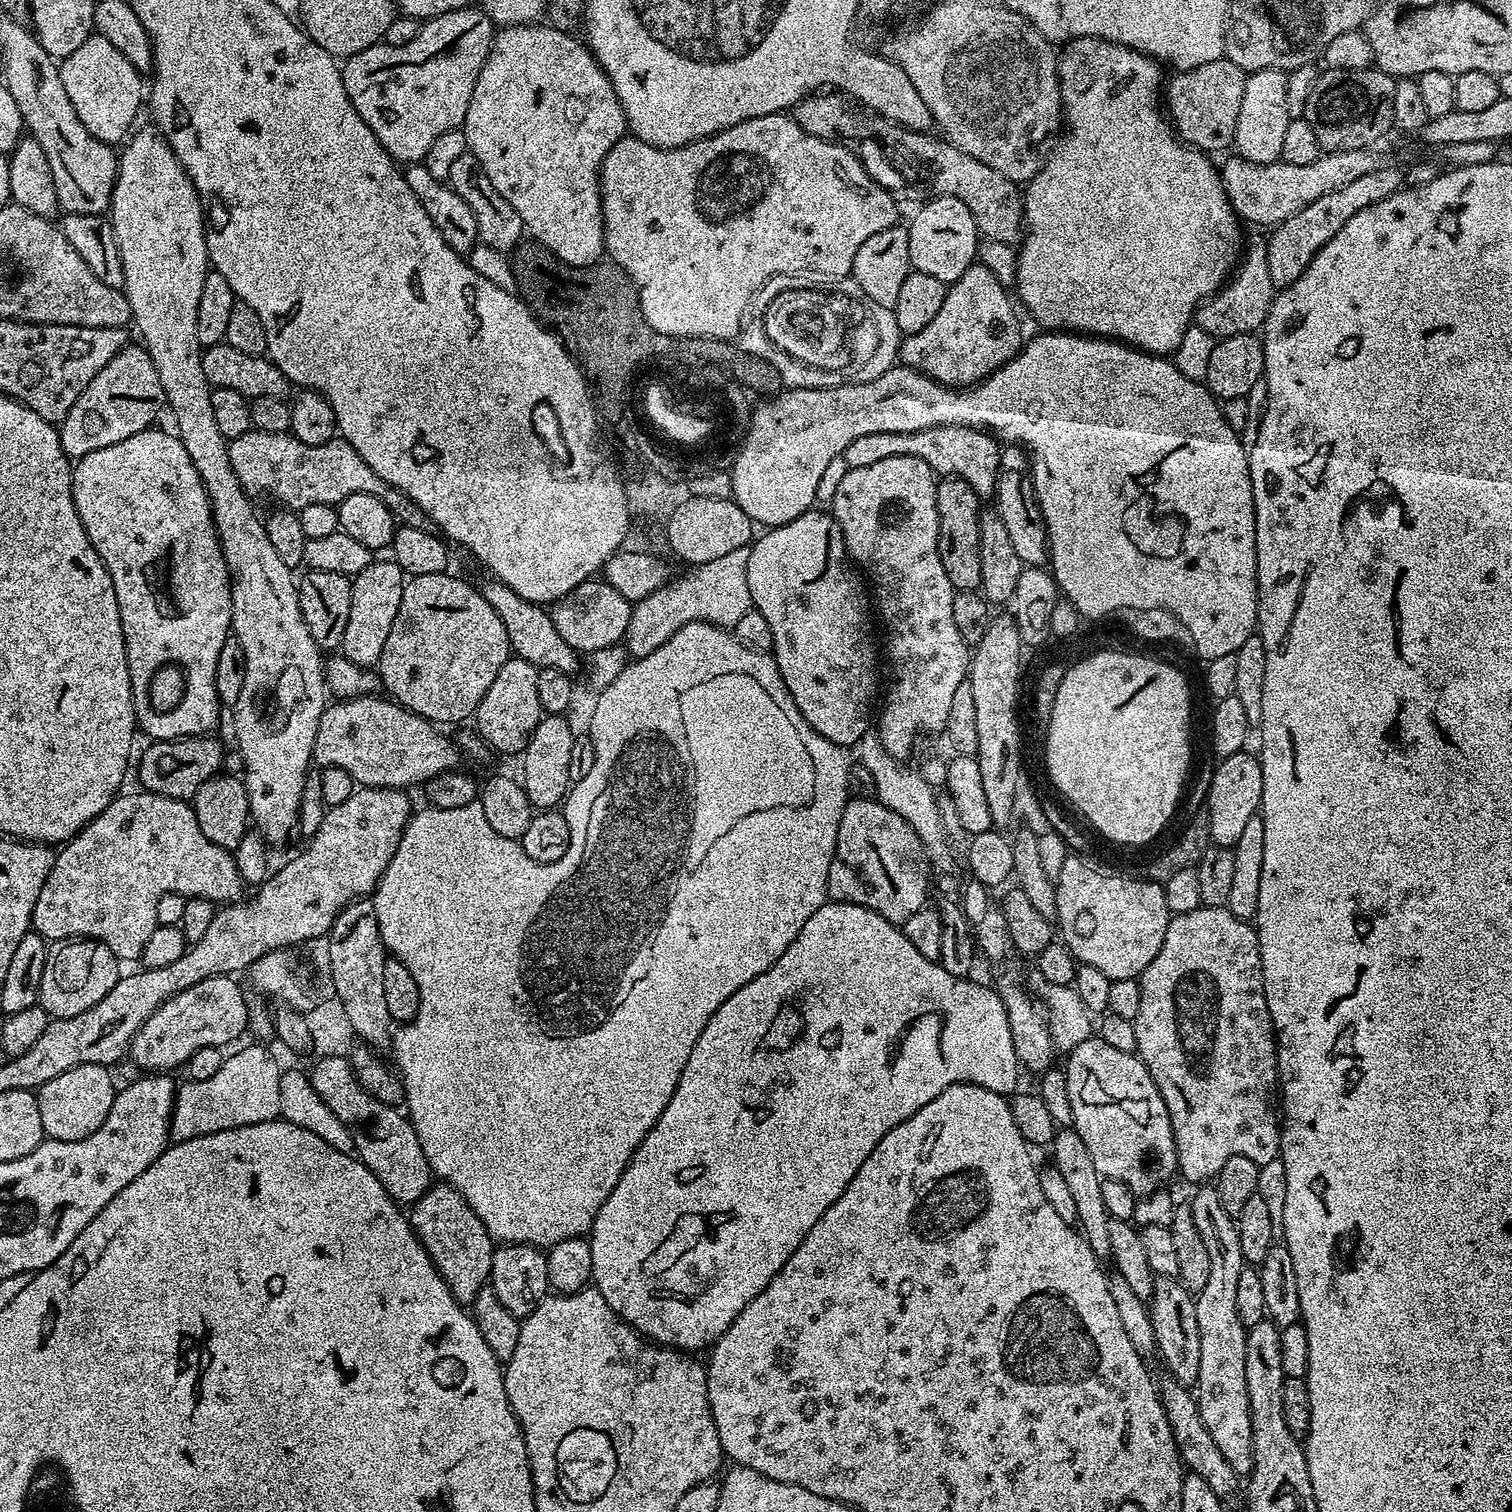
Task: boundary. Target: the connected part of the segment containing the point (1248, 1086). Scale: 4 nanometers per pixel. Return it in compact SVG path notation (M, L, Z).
M1201 906L1198 910L1192 910L1186 914L1175 914L1169 919L1166 926L1166 938L1162 938L1162 950L1158 950L1158 954L1154 954L1154 962L1150 962L1150 966L1146 966L1146 970L1139 976L1140 989L1142 990L1142 1003L1138 1014L1134 1021L1134 1034L1138 1034L1138 1046L1135 1050L1135 1055L1140 1057L1140 1060L1146 1066L1146 1070L1150 1074L1150 1078L1154 1078L1154 1082L1158 1086L1158 1090L1162 1094L1162 1102L1166 1102L1166 1110L1170 1114L1170 1122L1174 1130L1174 1142L1176 1143L1176 1166L1179 1175L1185 1176L1192 1183L1192 1186L1200 1186L1205 1182L1211 1181L1222 1170L1223 1164L1230 1158L1241 1156L1242 1158L1250 1158L1250 1162L1261 1166L1267 1166L1271 1160L1275 1161L1280 1154L1280 1125L1278 1112L1272 1109L1272 1092L1278 1088L1278 1073L1276 1071L1276 1032L1272 1028L1272 1019L1270 1018L1270 1010L1266 1006L1266 994L1264 993L1264 979L1262 978L1262 954L1260 953L1260 943L1258 942L1258 934L1255 927L1249 921L1240 920L1227 906L1223 908L1205 908Z

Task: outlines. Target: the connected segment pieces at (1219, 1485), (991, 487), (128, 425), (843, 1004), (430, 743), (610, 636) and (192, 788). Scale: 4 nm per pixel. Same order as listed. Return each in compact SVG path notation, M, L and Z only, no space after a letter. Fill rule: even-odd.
M1168 1378L1159 1385L1160 1401L1163 1404L1167 1421L1170 1422L1171 1432L1174 1434L1176 1449L1179 1451L1181 1463L1198 1477L1202 1477L1211 1490L1223 1501L1229 1501L1238 1490L1239 1473L1234 1471L1223 1457L1222 1452L1214 1443L1209 1430L1201 1420L1197 1410L1195 1395L1187 1388L1181 1386L1176 1380Z
M938 426L917 432L883 432L882 434L866 434L866 438L854 438L850 446L846 446L842 460L848 468L858 466L874 466L874 462L882 462L882 458L922 458L926 466L930 466L937 477L956 477L965 480L980 498L991 497L996 490L996 482L1000 479L1000 448L995 436L982 428L966 426Z
M126 346L118 354L114 354L114 358L110 358L110 362L106 362L106 366L102 366L102 370L94 374L90 386L86 386L78 402L70 406L70 414L66 414L66 418L60 421L58 431L62 450L70 458L79 458L94 450L102 450L102 446L114 446L114 442L134 438L134 434L145 432L146 429L153 427L157 423L156 415L162 410L165 411L166 401L162 382L158 378L158 370L154 370L154 362L150 354L142 346L132 347Z
M825 906L814 910L814 914L807 920L806 926L802 926L798 938L794 942L790 942L786 954L782 954L782 958L778 958L778 962L774 962L774 966L770 966L770 970L758 974L756 980L746 982L746 986L742 986L742 990L734 990L734 994L730 998L726 998L726 1002L722 1006L718 1006L718 1010L712 1015L710 1022L706 1022L698 1042L694 1042L694 1054L690 1054L690 1059L686 1061L686 1070L682 1070L682 1078L678 1082L670 1102L666 1102L666 1110L662 1110L662 1114L656 1120L650 1134L646 1134L646 1138L637 1146L632 1161L626 1166L626 1170L622 1170L618 1186L614 1186L612 1196L606 1198L602 1210L598 1210L596 1222L588 1240L595 1268L594 1286L602 1294L602 1298L606 1298L606 1302L614 1310L614 1314L621 1316L634 1332L643 1334L649 1341L681 1350L696 1350L692 1348L704 1347L707 1349L710 1342L722 1338L724 1331L734 1322L734 1318L738 1318L740 1310L748 1305L748 1301L753 1300L756 1293L763 1290L764 1285L769 1284L772 1278L780 1273L782 1266L786 1266L789 1255L798 1244L803 1242L804 1236L810 1234L810 1230L814 1226L814 1222L818 1222L821 1212L824 1212L829 1204L836 1201L836 1197L842 1194L842 1190L846 1186L850 1186L852 1173L858 1170L858 1166L862 1162L866 1162L866 1158L874 1150L877 1140L882 1139L884 1133L889 1132L894 1124L906 1122L908 1116L913 1116L918 1108L926 1106L926 1102L938 1098L938 1094L942 1090L946 1090L950 1084L981 1084L986 1090L994 1090L1001 1094L1011 1093L1013 1091L1013 1089L1011 1090L1012 1084L1016 1084L1020 1080L1022 1065L1012 1050L1010 1022L1005 1017L1002 998L995 987L972 988L972 982L971 979L957 978L954 974L943 971L941 965L930 958L917 956L913 944L909 940L903 939L901 933L894 930L893 925L885 922L881 916L876 915L874 910L855 906Z
M384 696L337 701L325 707L319 720L313 761L322 768L346 770L361 787L406 790L459 765L457 745L440 732L431 721Z
M603 578L582 582L570 594L556 601L550 615L558 634L581 654L612 648L625 639L630 624L633 601L627 600Z
M210 734L184 737L182 740L153 741L143 752L138 764L139 784L145 791L161 793L175 800L192 799L212 776L223 767L224 747Z

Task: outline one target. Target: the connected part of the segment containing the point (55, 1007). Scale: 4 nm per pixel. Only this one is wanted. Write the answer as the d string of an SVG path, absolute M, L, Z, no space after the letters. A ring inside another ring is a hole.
M73 938L70 940L53 940L48 944L46 966L42 969L42 982L40 983L39 1007L48 1011L49 1017L61 1020L74 1018L82 1014L82 1010L90 1010L114 986L122 975L121 961L100 940L87 938Z

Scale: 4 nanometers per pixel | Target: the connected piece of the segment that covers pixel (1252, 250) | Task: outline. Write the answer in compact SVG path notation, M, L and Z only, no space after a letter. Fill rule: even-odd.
M1263 239L1256 240L1249 248L1247 245L1243 249L1242 259L1231 279L1211 300L1205 300L1196 309L1195 327L1206 330L1206 334L1217 338L1237 336L1247 332L1259 333L1270 314L1273 295L1274 285L1270 278L1270 266L1268 265L1268 245Z

